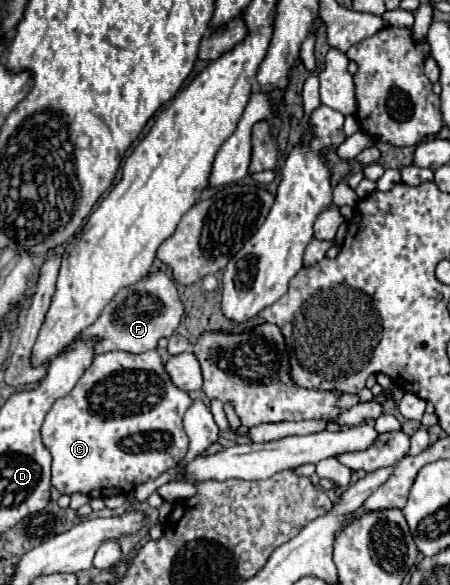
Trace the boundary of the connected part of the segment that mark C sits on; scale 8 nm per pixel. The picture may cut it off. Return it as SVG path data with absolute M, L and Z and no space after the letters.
M156 350L144 354L108 352L96 356L72 392L58 398L44 418L42 442L52 454L52 486L60 494L82 492L90 498L108 498L128 494L138 484L156 480L188 452L190 440L184 432L182 416L190 404L190 396L172 384Z

